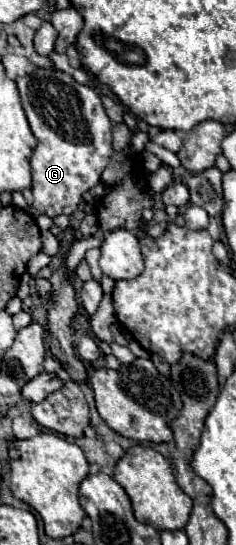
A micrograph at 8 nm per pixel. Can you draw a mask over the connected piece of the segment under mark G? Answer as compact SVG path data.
M36 69L34 73L30 73L26 77L18 77L16 85L18 85L20 97L22 97L22 107L28 117L30 129L32 129L34 137L38 139L38 145L30 159L32 207L38 213L48 215L50 219L54 219L58 215L72 215L80 205L82 195L100 183L102 171L110 163L110 157L114 153L112 121L108 119L108 115L102 107L100 95L92 87L76 83L74 77L68 73L62 73L56 69Z

